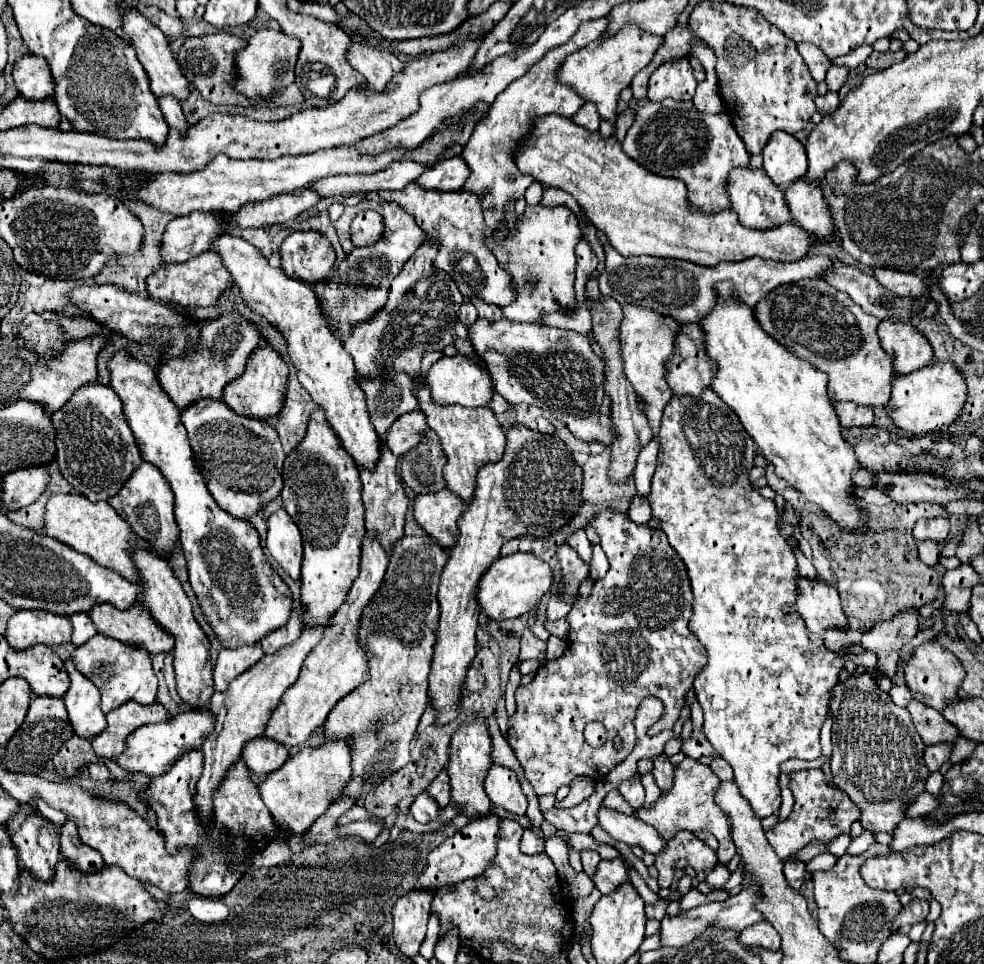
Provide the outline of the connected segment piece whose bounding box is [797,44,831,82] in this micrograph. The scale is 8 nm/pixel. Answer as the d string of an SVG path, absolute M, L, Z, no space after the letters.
M799 44L799 54L801 58L805 60L805 64L809 66L811 70L811 76L817 80L817 82L823 82L825 80L825 72L829 70L831 66L831 60L825 58L825 54L821 50L817 50L813 44Z

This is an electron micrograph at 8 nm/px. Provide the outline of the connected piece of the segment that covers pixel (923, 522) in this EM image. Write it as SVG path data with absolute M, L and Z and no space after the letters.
M921 518L913 528L913 536L917 542L937 542L943 544L949 538L949 520L947 518Z

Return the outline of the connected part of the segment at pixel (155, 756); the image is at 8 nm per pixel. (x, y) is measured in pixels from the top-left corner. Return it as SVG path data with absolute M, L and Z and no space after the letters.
M189 710L189 712L179 712L175 718L169 718L165 722L157 724L145 724L137 728L129 738L127 738L127 750L117 758L117 762L127 768L129 772L143 772L151 778L165 774L173 762L177 762L185 752L189 750L201 750L205 738L213 732L215 718L211 710Z

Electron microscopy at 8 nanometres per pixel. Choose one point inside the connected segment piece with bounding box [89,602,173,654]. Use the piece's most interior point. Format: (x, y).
(134, 627)

